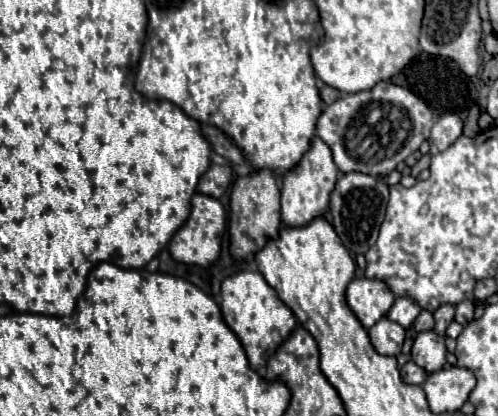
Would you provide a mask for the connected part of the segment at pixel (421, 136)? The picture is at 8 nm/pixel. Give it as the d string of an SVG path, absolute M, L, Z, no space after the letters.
M378 82L364 92L346 94L324 108L316 136L328 144L340 172L364 172L370 176L390 174L400 162L420 148L430 136L436 116L410 90L392 82Z

